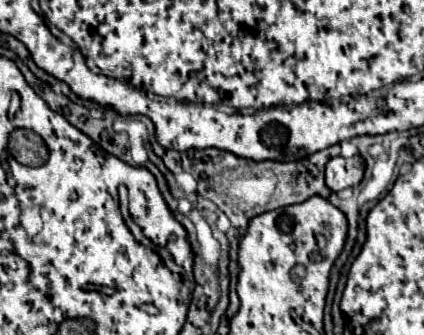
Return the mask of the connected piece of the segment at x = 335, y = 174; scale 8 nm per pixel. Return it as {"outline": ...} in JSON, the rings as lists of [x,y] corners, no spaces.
{"outline":[[[354,155],[350,159],[332,157],[326,163],[326,185],[336,193],[346,187],[354,187],[362,181],[364,169],[366,169],[366,165],[360,155]]]}

